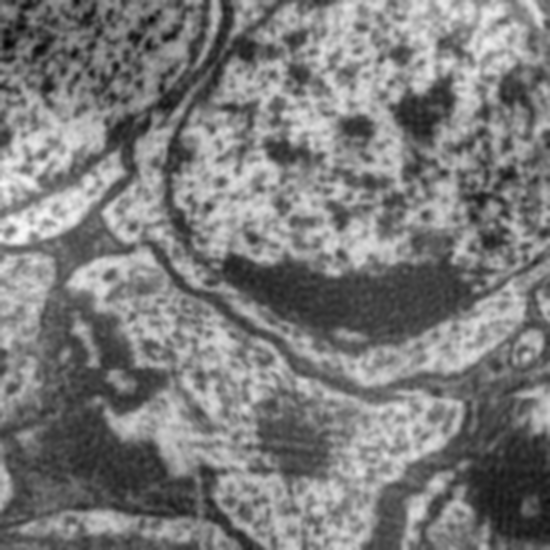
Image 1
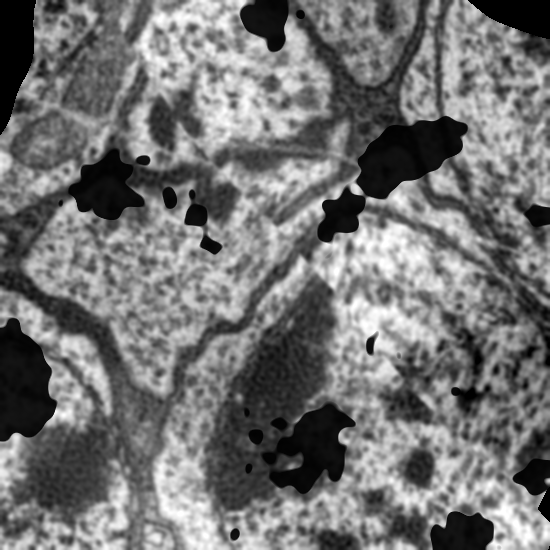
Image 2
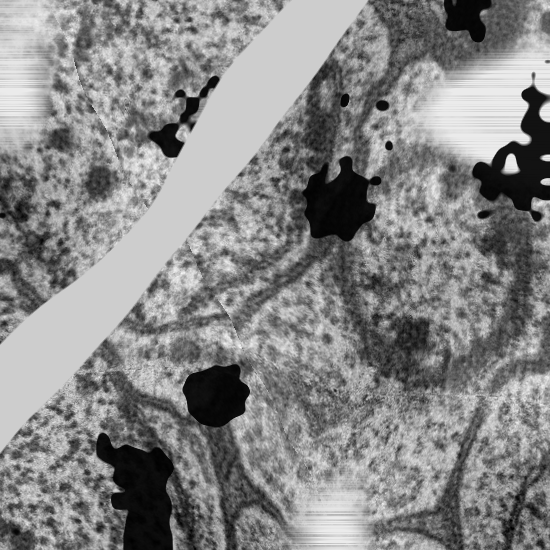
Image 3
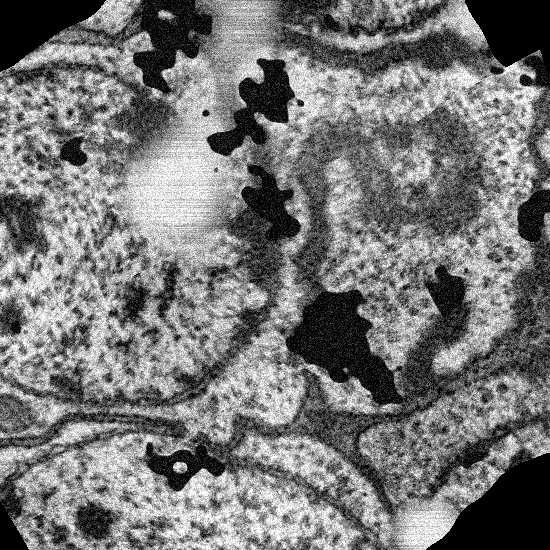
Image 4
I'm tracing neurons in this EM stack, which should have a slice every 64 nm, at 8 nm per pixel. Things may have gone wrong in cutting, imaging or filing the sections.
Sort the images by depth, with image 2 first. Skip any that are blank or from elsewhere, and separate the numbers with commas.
2, 1, 4, 3

